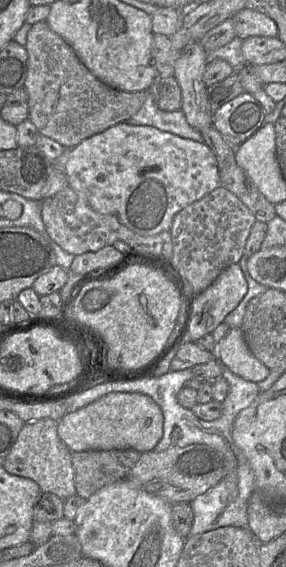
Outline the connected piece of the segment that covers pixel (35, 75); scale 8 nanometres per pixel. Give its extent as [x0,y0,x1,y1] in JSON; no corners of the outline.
[24,21,148,149]

